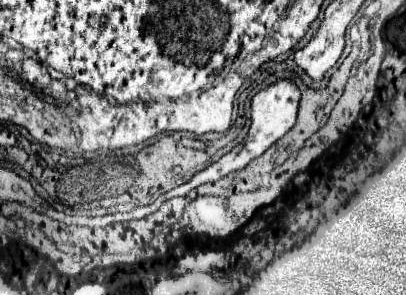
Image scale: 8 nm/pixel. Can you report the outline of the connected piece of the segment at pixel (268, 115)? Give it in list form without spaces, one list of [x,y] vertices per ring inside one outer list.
[[[278,80],[278,82],[272,84],[270,88],[260,90],[258,94],[254,94],[252,104],[250,104],[250,108],[252,108],[252,118],[250,118],[252,124],[250,124],[250,130],[248,130],[246,138],[244,138],[242,144],[238,146],[238,150],[234,150],[234,152],[230,152],[230,154],[224,154],[218,162],[214,162],[214,164],[210,164],[208,168],[204,168],[204,170],[200,170],[198,174],[194,174],[190,182],[186,182],[186,184],[182,184],[182,186],[178,186],[178,188],[172,188],[170,192],[158,196],[156,202],[152,202],[150,206],[144,206],[144,208],[142,208],[144,216],[156,212],[164,200],[174,198],[174,196],[188,194],[190,190],[194,190],[194,188],[198,188],[198,186],[202,186],[202,184],[206,184],[206,182],[216,182],[216,180],[228,176],[230,172],[242,170],[242,168],[244,168],[246,164],[250,164],[254,158],[262,156],[274,142],[278,142],[278,140],[294,126],[294,122],[296,122],[296,112],[298,112],[298,100],[300,100],[300,90],[298,90],[298,86],[296,86],[294,82],[290,82],[290,80]]]

